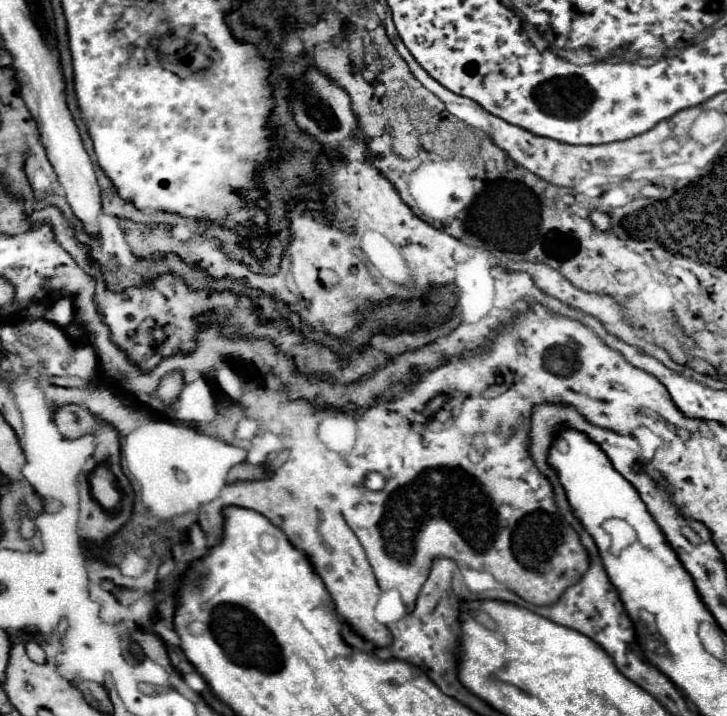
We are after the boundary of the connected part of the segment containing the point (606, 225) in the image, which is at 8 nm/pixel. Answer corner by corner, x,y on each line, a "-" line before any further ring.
593,210
593,212
589,214
589,220
591,220
593,226
595,226
597,230
601,230
601,232
609,232
609,230
611,230
611,218
609,218
609,214
605,214
605,212

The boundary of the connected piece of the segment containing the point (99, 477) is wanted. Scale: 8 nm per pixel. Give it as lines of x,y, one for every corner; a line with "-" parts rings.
99,466
91,476
91,494
95,496
95,500
107,508
107,510
115,510
121,502
121,490
115,486
115,478
113,474
105,468

